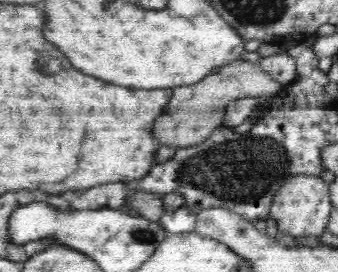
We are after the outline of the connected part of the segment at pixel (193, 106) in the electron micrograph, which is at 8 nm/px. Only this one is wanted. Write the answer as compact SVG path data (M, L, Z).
M237 60L213 73L214 75L204 77L204 81L200 81L196 85L174 89L174 95L168 101L166 113L162 117L158 117L158 121L154 125L154 135L160 139L162 145L170 145L176 149L198 145L200 142L206 141L215 129L223 126L225 112L230 101L245 97L258 98L263 95L276 95L284 87L269 77L259 67L258 62L249 63Z

